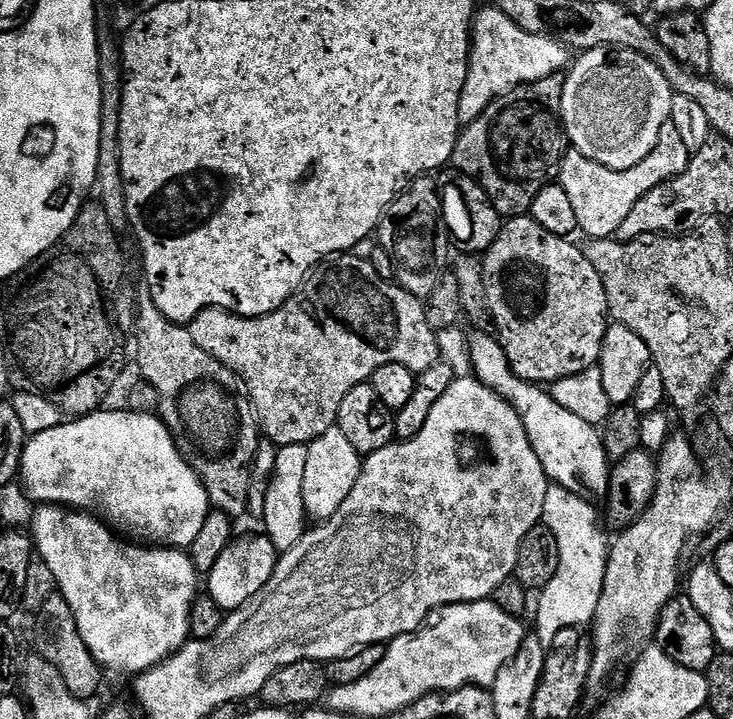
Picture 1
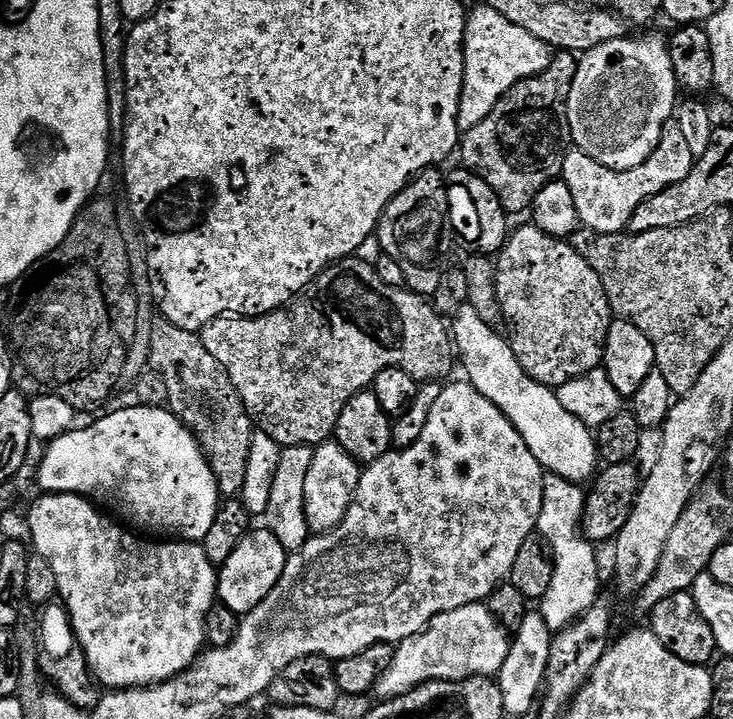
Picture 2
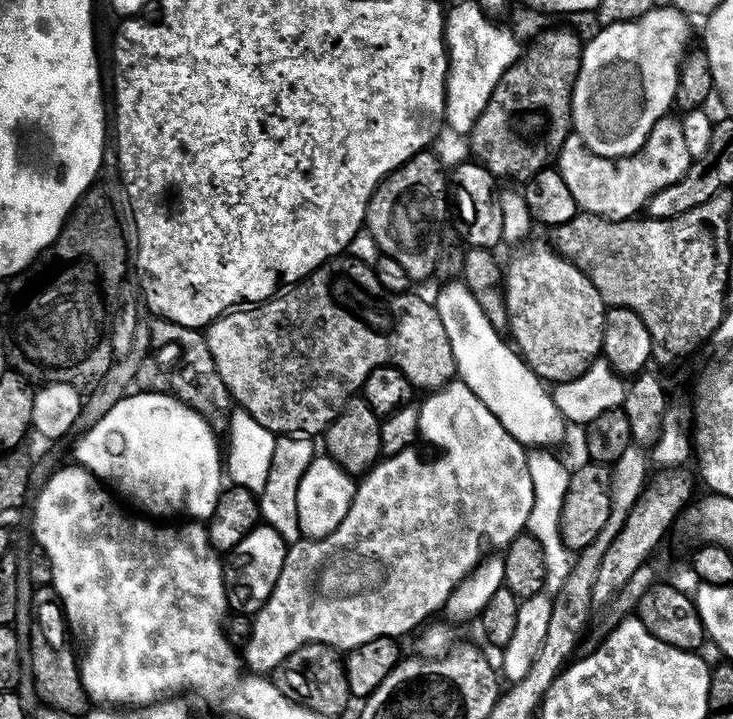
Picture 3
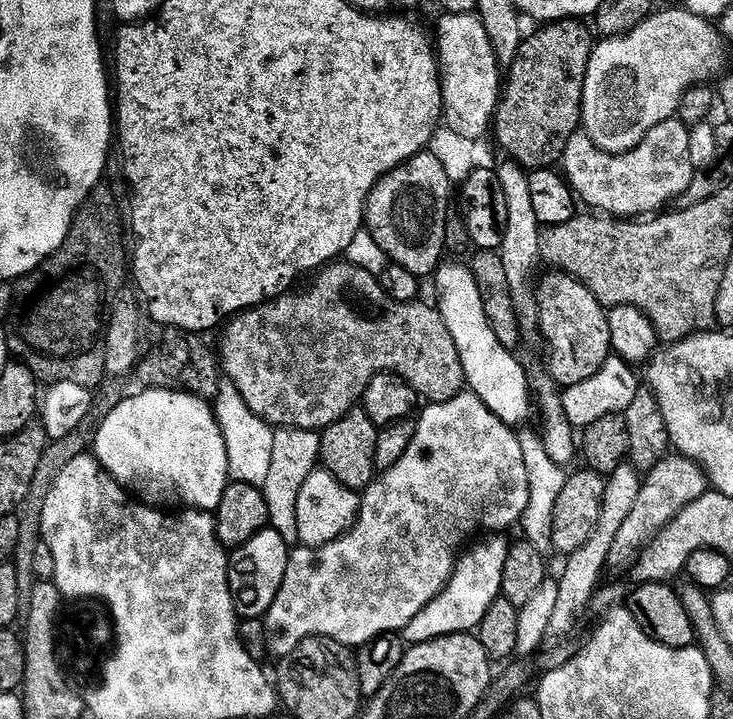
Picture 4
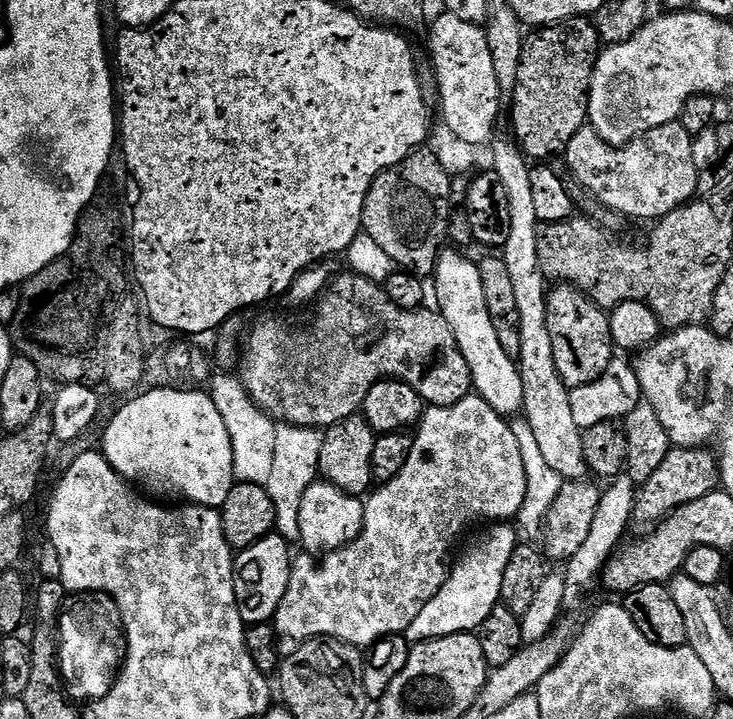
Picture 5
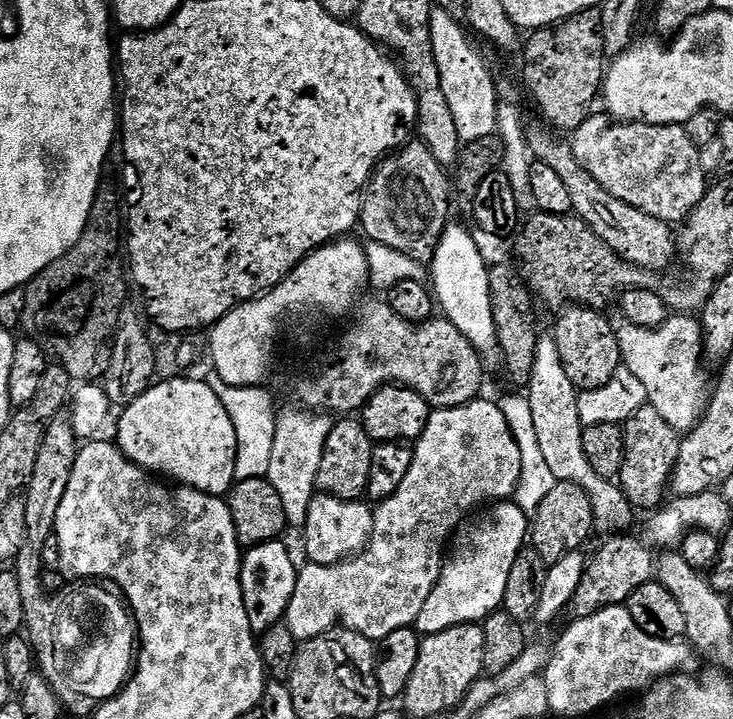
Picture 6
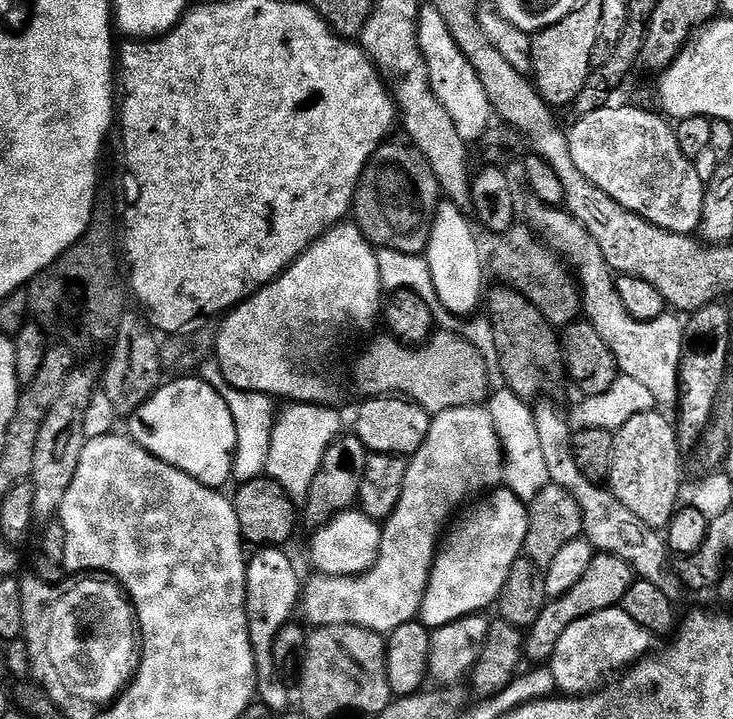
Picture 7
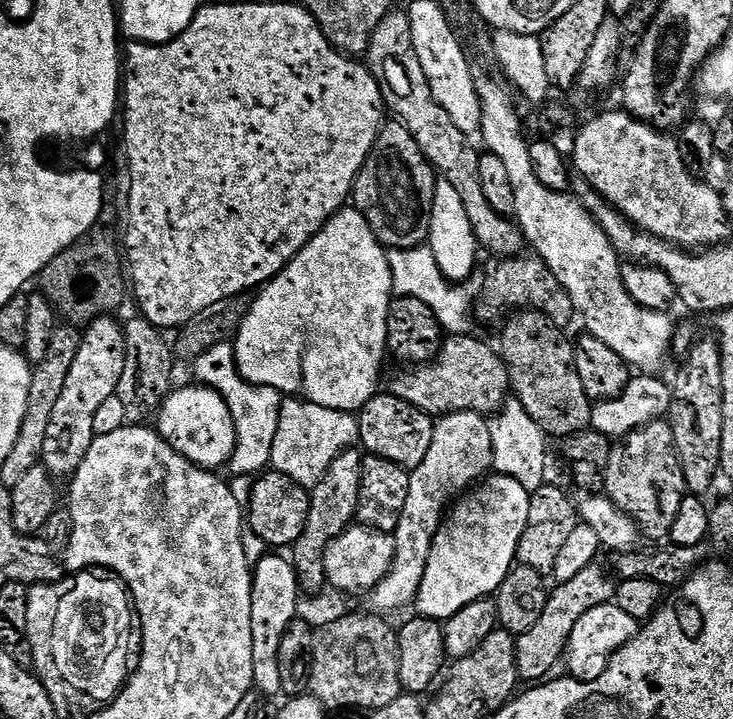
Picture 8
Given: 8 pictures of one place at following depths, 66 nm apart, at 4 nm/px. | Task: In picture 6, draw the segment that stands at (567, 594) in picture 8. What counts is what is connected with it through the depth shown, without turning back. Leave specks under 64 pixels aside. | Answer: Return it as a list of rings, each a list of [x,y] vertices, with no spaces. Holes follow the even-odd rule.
[[[618,534],[607,540],[585,565],[582,580],[566,609],[571,619],[590,617],[602,609],[625,605],[630,594],[639,586],[651,583],[655,575],[656,558],[646,543],[632,537],[632,534]]]

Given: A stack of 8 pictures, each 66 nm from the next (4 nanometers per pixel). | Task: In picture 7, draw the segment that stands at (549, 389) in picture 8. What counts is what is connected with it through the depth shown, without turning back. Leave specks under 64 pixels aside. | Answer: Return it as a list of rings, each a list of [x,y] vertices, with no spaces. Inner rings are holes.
[[[496,286],[496,289],[489,291],[486,296],[487,315],[493,324],[493,330],[498,348],[498,372],[500,372],[503,385],[526,401],[531,401],[532,396],[540,392],[540,383],[544,380],[544,374],[556,374],[562,370],[563,351],[562,344],[557,331],[552,327],[536,306],[531,304],[526,297],[518,294],[507,286]]]

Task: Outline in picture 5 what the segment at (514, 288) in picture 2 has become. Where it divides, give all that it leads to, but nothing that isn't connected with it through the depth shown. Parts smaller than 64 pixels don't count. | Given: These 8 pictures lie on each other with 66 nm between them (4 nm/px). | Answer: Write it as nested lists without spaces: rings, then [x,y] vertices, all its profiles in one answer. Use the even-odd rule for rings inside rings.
[[[560,284],[549,291],[548,329],[550,342],[554,342],[554,362],[558,366],[558,374],[569,389],[586,386],[606,374],[614,359],[608,318],[609,313],[605,309],[598,307],[590,297],[583,296],[571,284]]]

